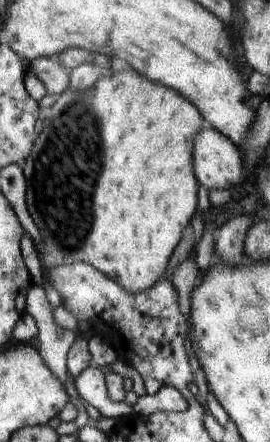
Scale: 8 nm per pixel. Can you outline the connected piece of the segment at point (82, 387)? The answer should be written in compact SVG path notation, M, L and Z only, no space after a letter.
M93 364L75 377L75 386L79 396L97 408L103 416L115 414L115 419L118 421L131 413L124 405L117 410L114 409L114 403L108 395L104 372Z

